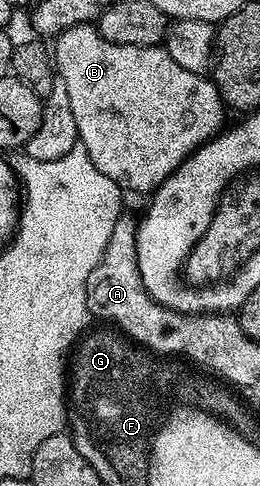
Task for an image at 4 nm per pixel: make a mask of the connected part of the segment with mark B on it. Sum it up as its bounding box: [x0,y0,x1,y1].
[52,24,228,195]

